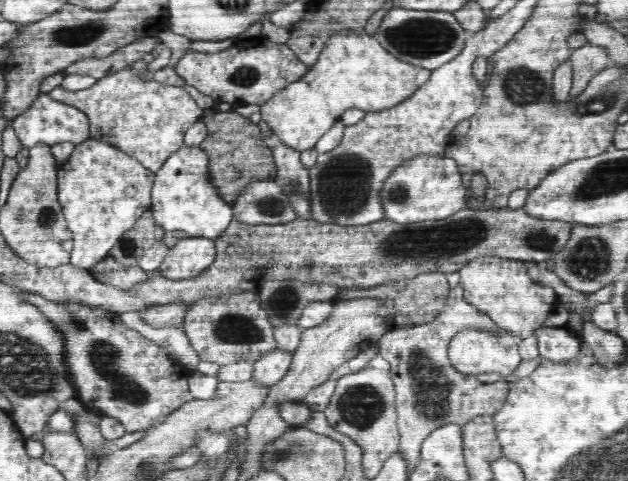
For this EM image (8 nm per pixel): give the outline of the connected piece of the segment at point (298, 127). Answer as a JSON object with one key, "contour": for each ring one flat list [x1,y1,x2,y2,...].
{"contour":[[342,30,333,34,328,42,325,42,324,50,319,54,316,64,309,67,304,77,273,94,272,98,261,106,261,118,290,148,300,152,314,149,319,138,342,117,344,110,356,108,366,112,377,112,392,108,412,96,419,86,428,82,432,71,402,62,392,56,376,41,374,36,368,35,365,30,362,32]]}

